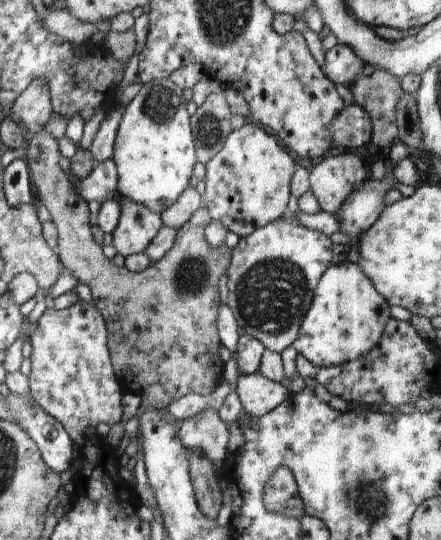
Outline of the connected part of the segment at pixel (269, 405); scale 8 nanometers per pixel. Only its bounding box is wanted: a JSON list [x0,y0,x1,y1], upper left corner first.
[236,372,289,417]

